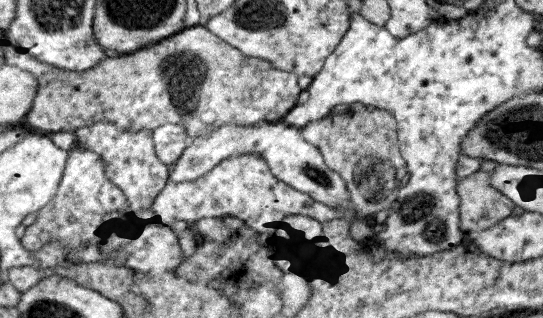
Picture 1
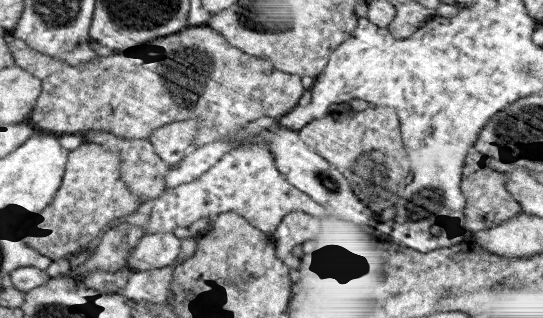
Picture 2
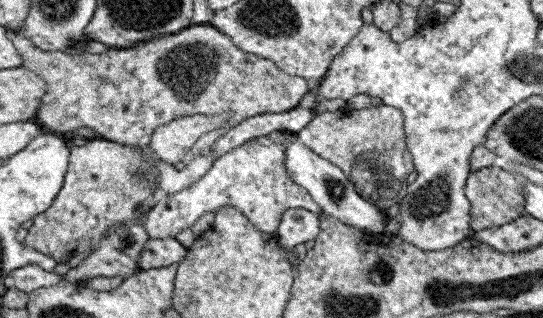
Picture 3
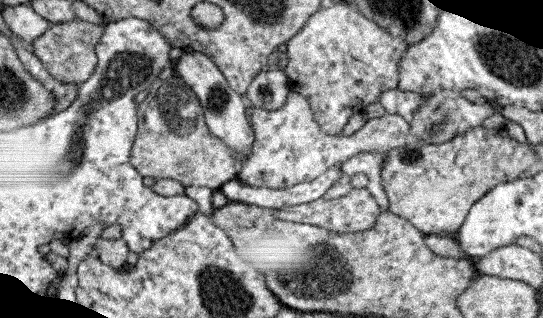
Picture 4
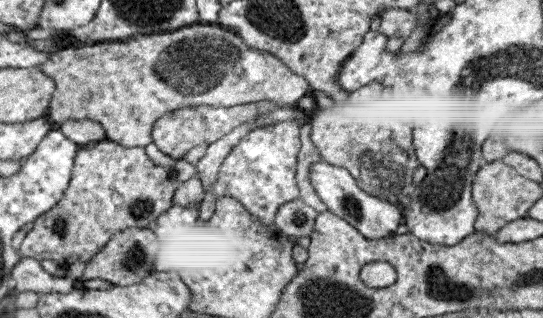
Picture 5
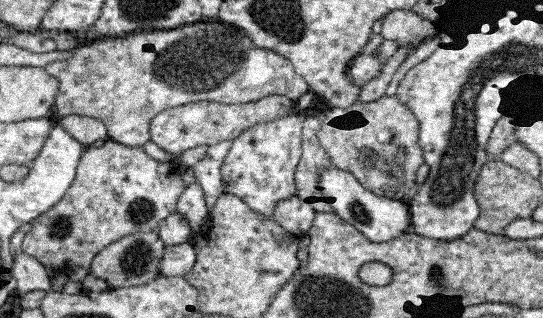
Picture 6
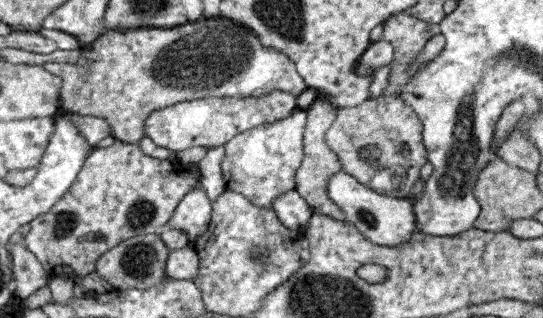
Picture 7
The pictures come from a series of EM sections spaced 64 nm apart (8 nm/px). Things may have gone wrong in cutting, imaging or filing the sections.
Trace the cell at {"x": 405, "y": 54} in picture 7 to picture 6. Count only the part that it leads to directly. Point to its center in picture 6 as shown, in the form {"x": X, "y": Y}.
{"x": 404, "y": 27}

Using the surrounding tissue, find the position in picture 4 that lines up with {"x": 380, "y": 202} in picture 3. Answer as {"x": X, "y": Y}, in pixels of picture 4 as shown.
{"x": 183, "y": 83}

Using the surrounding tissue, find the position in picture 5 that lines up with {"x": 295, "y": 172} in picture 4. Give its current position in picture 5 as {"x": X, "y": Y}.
{"x": 245, "y": 154}

